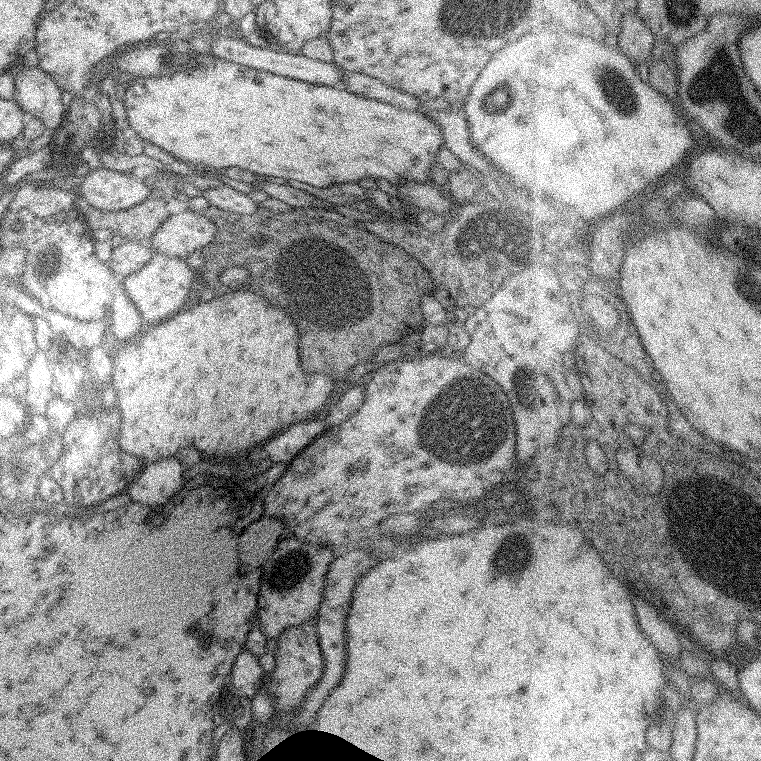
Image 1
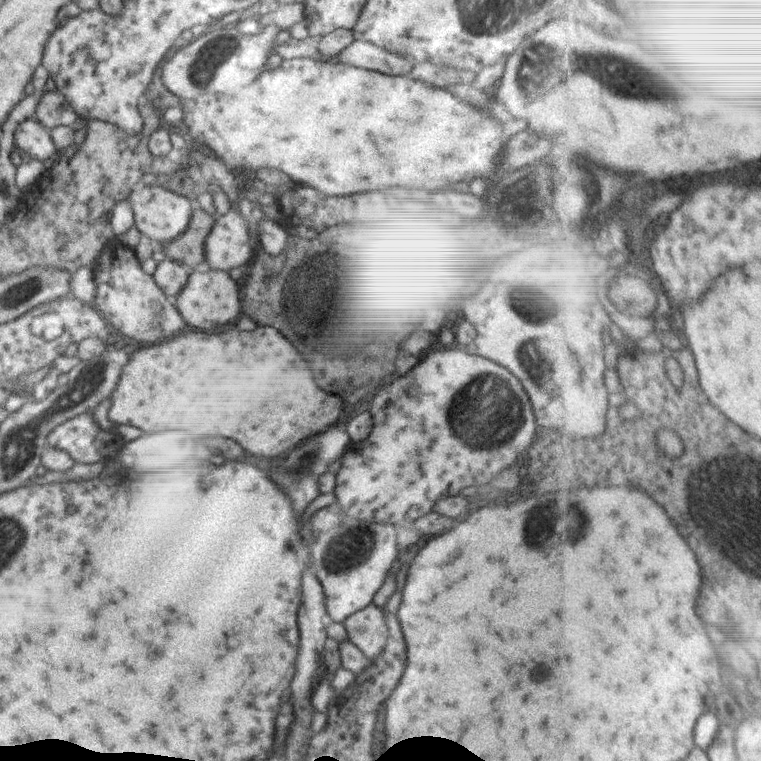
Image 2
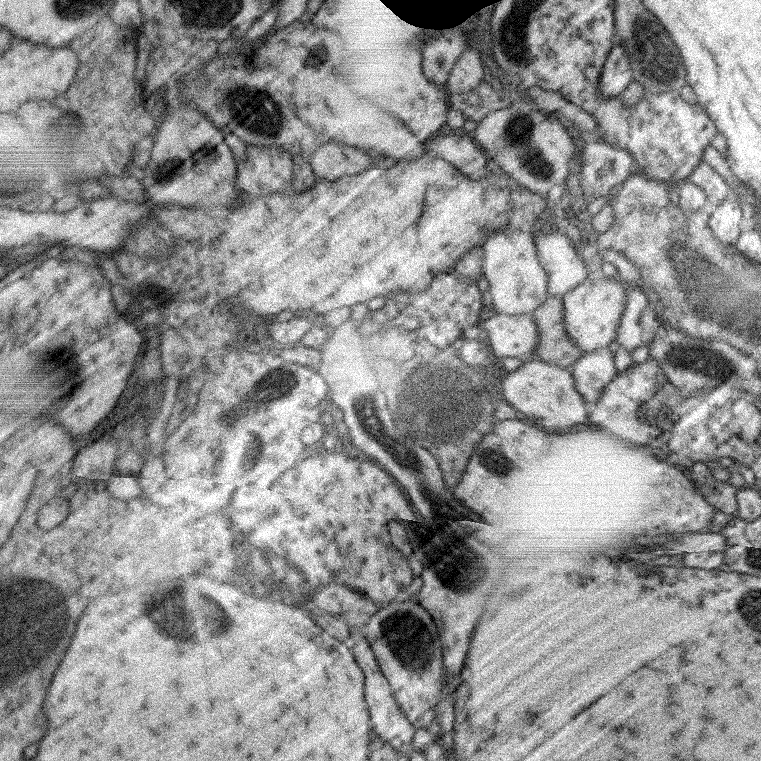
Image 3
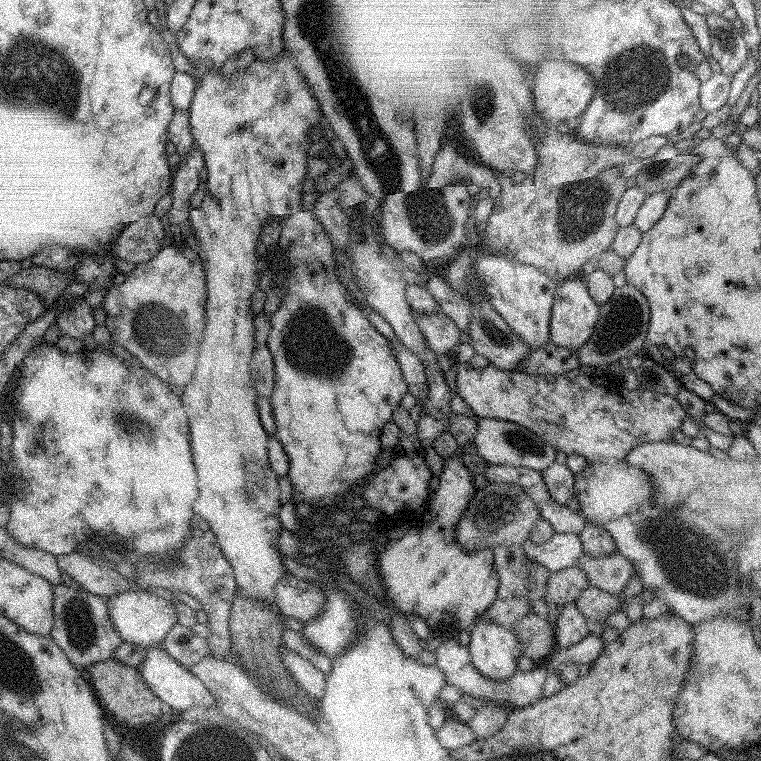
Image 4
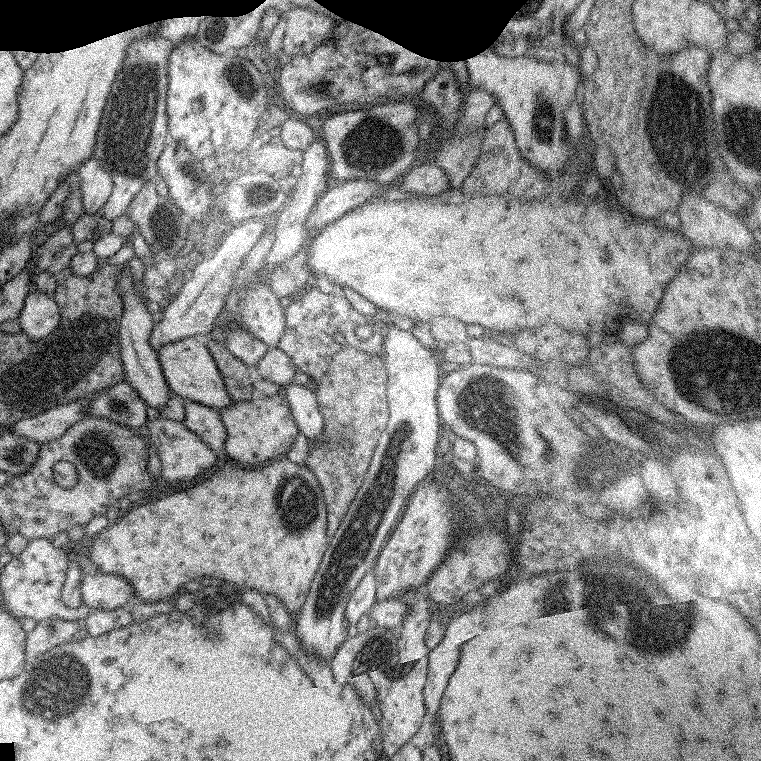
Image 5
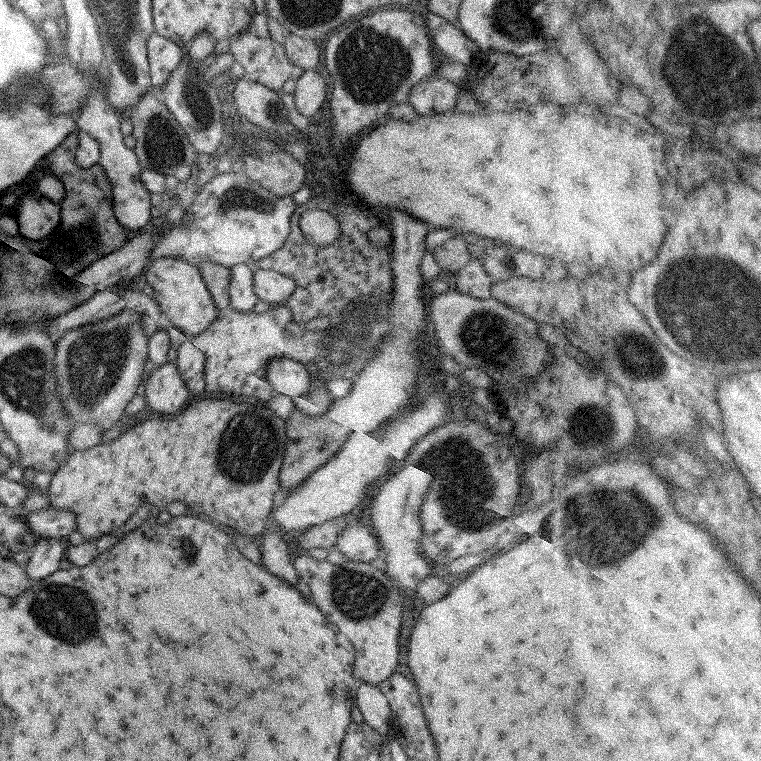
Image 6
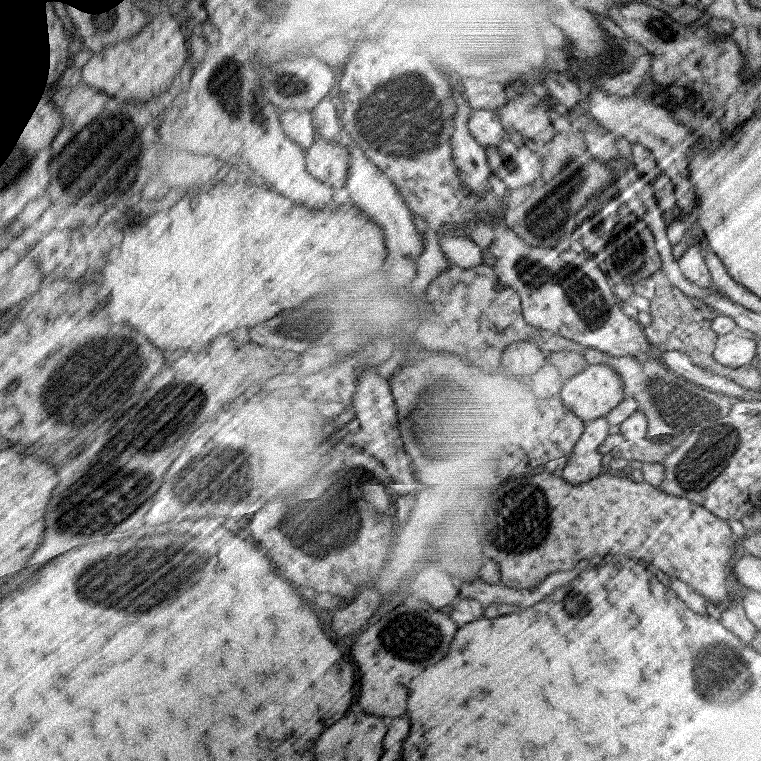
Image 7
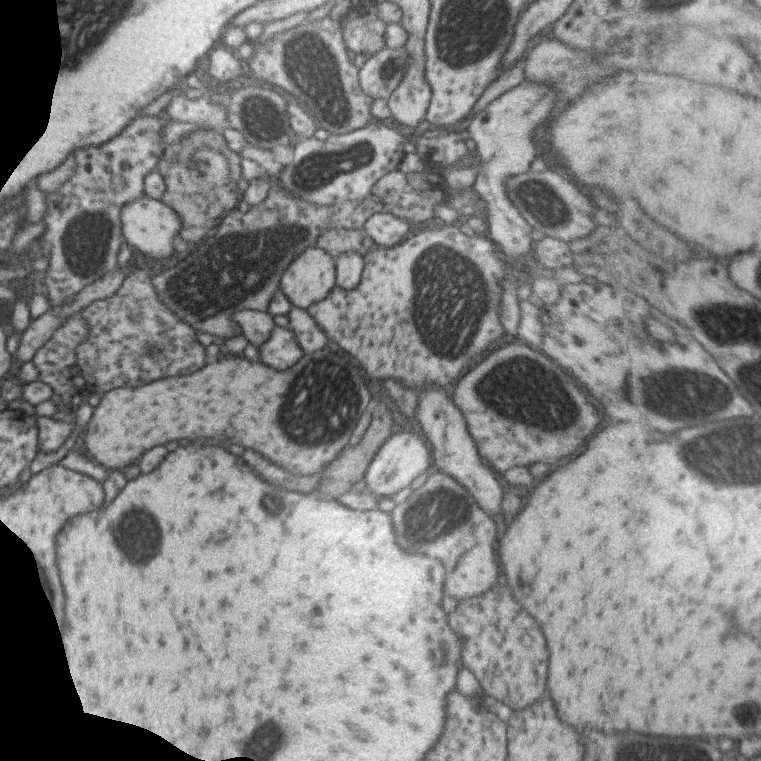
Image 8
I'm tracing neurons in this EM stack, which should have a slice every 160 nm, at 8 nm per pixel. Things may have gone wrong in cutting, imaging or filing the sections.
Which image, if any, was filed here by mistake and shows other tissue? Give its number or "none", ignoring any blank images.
4

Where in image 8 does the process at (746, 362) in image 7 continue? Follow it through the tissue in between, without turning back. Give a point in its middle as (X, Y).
(149, 224)

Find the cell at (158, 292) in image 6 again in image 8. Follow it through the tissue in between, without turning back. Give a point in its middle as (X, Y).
(311, 277)

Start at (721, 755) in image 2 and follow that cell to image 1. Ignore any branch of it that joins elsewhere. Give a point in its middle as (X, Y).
(686, 738)

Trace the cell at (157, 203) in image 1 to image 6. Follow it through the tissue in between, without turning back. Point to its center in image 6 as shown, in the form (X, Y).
(217, 277)

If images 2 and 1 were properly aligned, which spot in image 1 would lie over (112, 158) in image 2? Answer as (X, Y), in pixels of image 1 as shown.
(88, 149)

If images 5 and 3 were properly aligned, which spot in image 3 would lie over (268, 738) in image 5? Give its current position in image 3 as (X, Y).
(572, 669)

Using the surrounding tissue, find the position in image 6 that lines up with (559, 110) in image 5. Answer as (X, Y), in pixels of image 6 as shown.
(550, 33)

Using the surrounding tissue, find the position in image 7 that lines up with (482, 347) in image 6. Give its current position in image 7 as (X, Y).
(334, 394)

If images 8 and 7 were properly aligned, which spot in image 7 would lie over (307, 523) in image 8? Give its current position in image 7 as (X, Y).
(523, 631)

